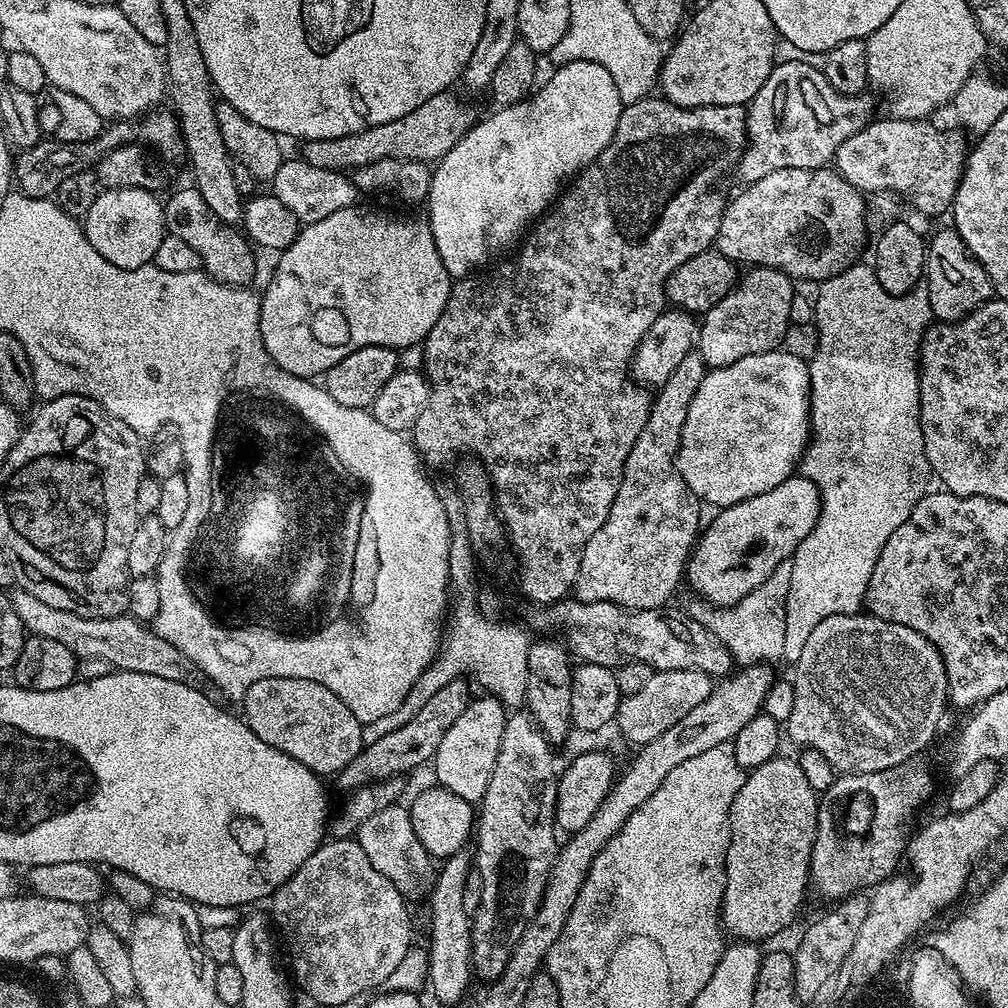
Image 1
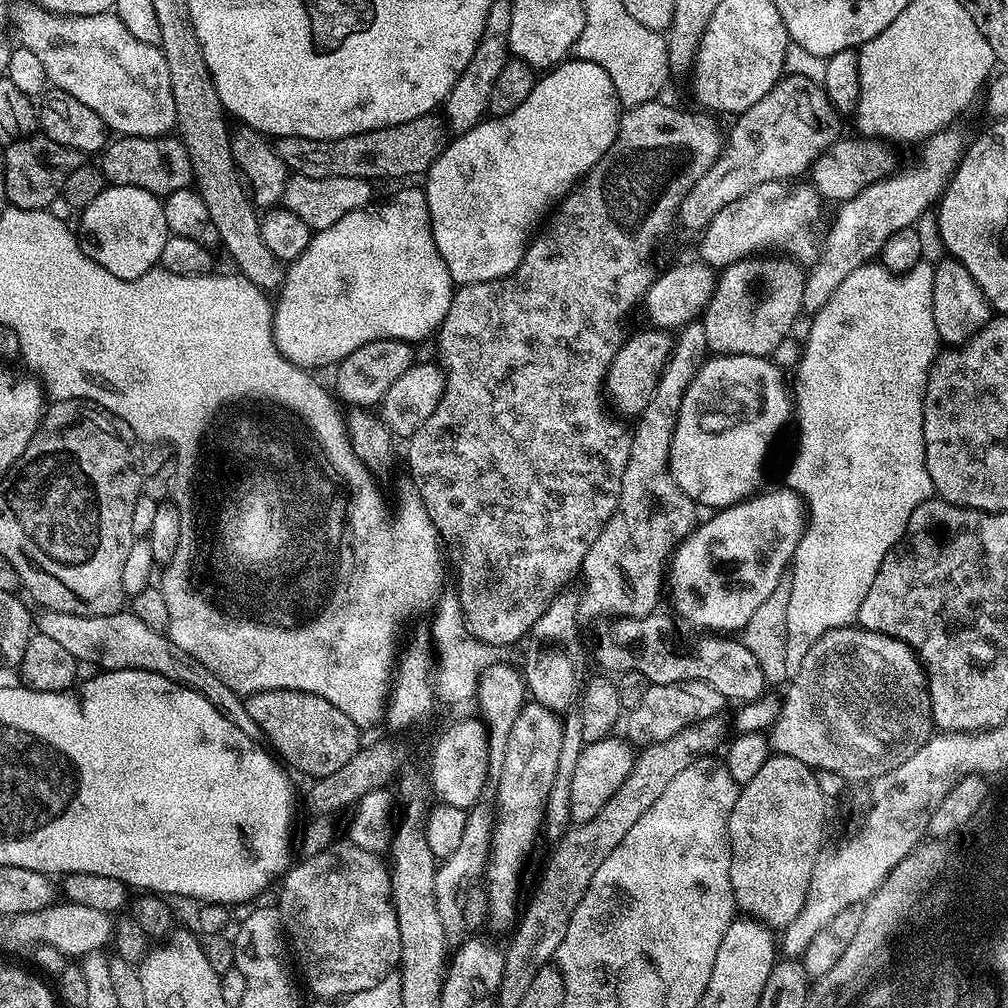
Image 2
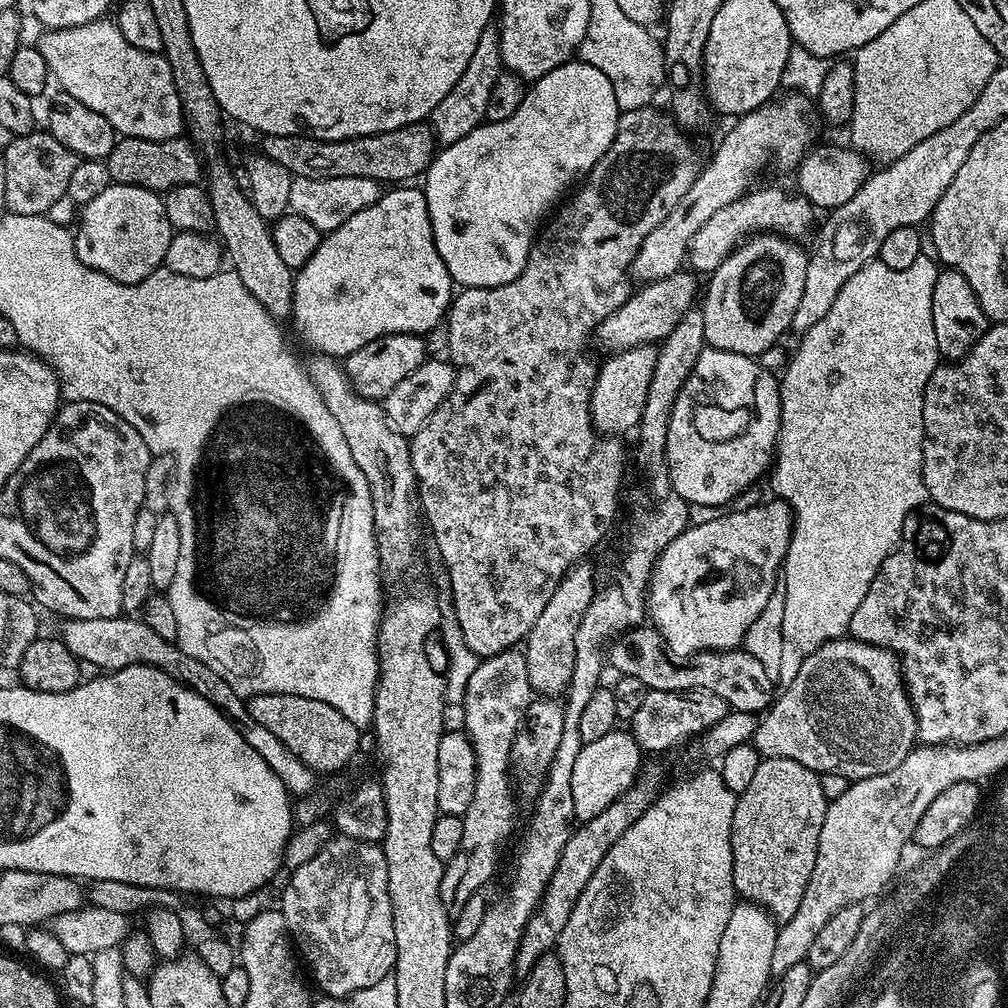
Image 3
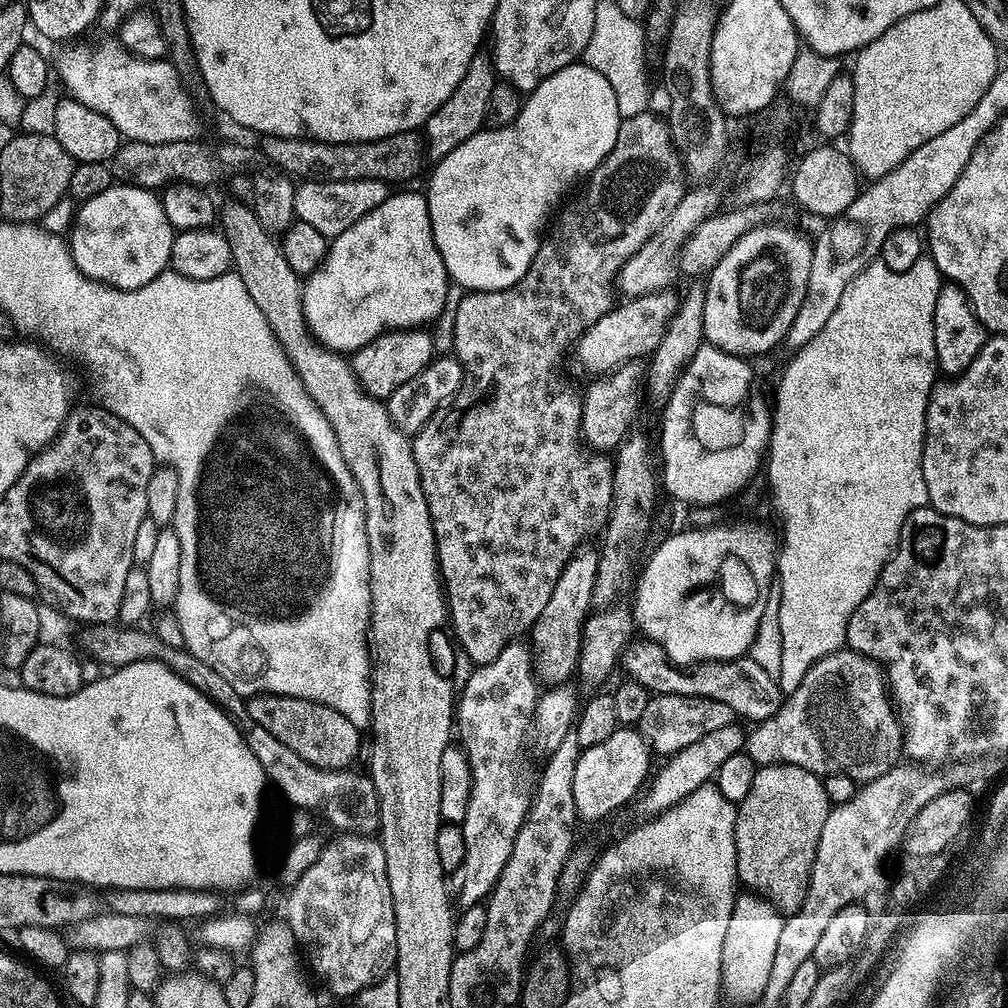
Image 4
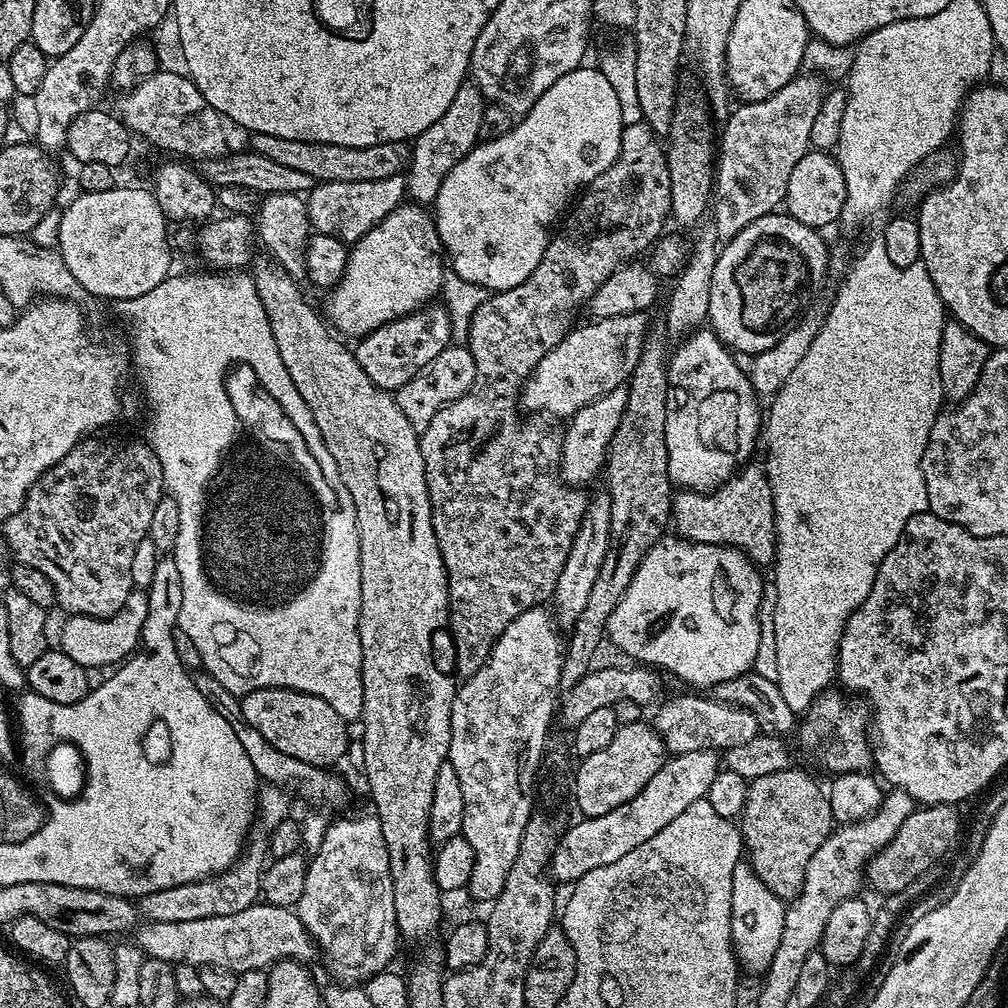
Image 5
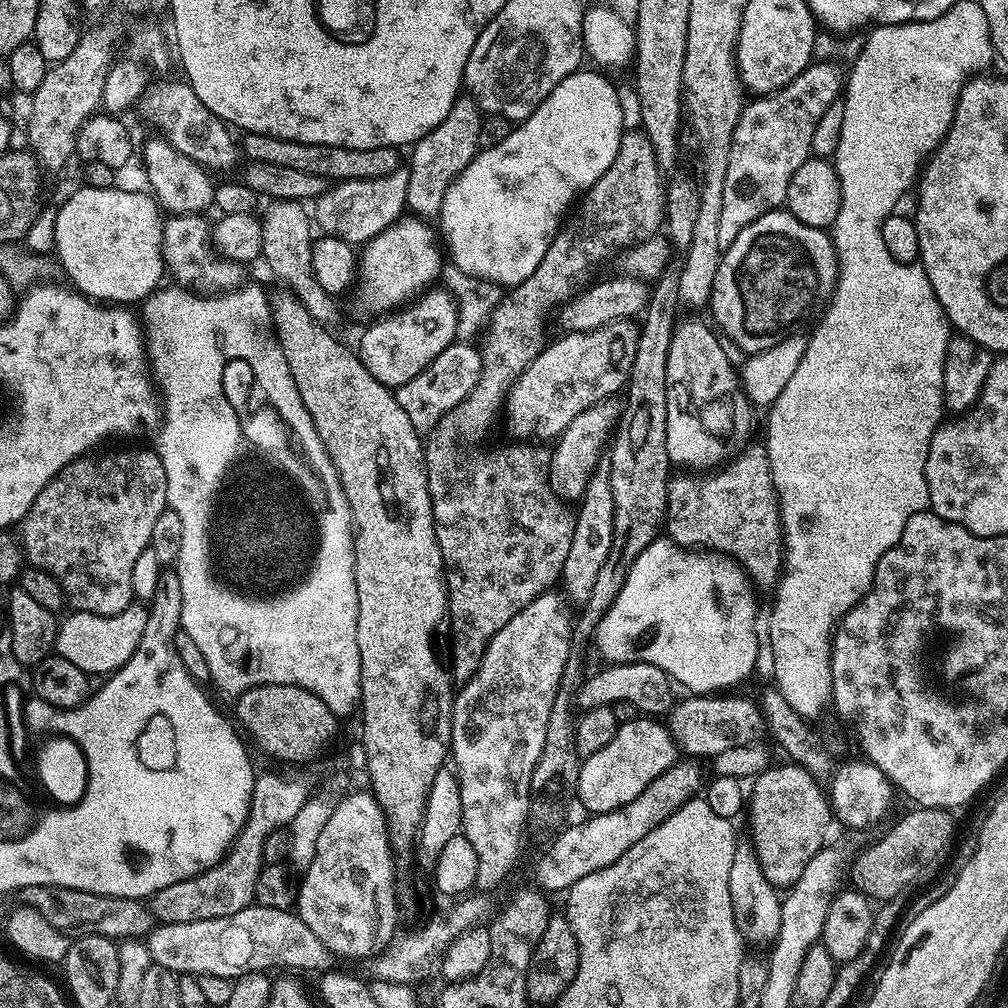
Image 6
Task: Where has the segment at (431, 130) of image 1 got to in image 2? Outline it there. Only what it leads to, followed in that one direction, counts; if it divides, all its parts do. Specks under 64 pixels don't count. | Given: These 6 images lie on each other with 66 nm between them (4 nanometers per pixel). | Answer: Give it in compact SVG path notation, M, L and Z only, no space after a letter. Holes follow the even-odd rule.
M439 115L419 116L398 126L359 132L341 140L311 140L297 136L282 136L275 141L276 152L289 173L306 178L362 178L369 182L388 180L391 176L416 176L427 173L433 160L446 147L446 124Z

